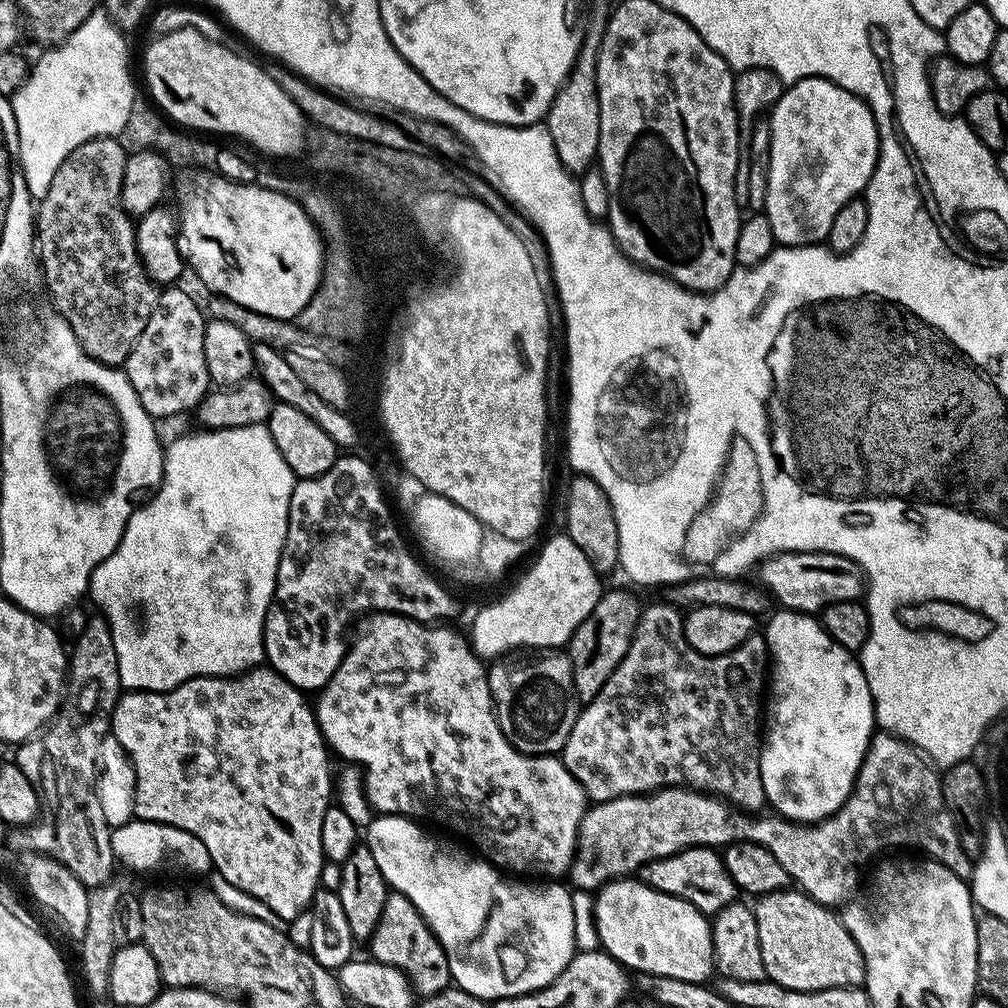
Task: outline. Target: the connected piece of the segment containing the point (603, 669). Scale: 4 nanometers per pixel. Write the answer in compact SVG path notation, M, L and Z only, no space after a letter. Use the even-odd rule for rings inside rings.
M616 588L613 592L605 591L600 601L590 610L590 614L574 630L574 634L567 642L566 651L572 669L574 670L574 686L576 687L577 701L587 702L595 698L606 686L610 674L626 658L626 650L630 650L630 642L634 630L640 621L642 603L632 592L623 592Z

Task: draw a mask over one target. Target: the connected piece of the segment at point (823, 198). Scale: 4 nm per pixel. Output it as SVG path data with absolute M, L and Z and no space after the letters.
M808 76L805 80L799 80L797 84L785 87L780 100L770 109L770 174L766 182L766 198L762 209L764 215L770 218L770 227L774 229L777 245L798 248L805 244L820 244L827 241L834 216L842 206L846 206L848 202L859 197L867 189L879 161L880 135L874 114L868 109L868 103L850 94L850 90L842 90L837 84L821 76Z

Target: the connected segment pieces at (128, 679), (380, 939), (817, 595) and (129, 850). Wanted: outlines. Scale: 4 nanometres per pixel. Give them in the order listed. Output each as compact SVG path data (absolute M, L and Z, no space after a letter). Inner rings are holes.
M255 424L254 426L242 426L241 428L214 428L211 430L196 430L193 436L180 436L171 445L170 443L164 450L164 483L161 484L159 490L147 502L140 505L134 514L130 514L130 518L126 522L126 530L122 534L122 538L118 542L116 549L110 554L110 558L106 558L99 566L90 574L90 582L88 583L87 595L92 596L92 600L97 604L99 611L107 620L112 637L114 638L114 650L118 654L118 674L120 675L121 685L125 689L135 690L137 692L168 692L172 688L177 688L182 682L194 679L194 677L202 676L232 676L239 675L251 668L259 667L264 661L264 626L265 616L268 613L270 602L273 600L274 586L277 580L278 562L281 558L282 546L285 544L286 530L288 529L289 520L289 504L292 497L292 487L297 482L297 477L292 475L290 466L286 466L286 458L282 458L282 454L278 454L278 446L274 444L273 438L268 433L264 424ZM139 608L144 608L144 628L140 628L140 620L135 616L135 612Z
M389 891L386 906L382 906L382 918L378 918L378 926L370 938L371 944L371 959L402 970L421 997L438 994L438 990L449 987L452 975L444 948L410 898L401 892Z
M777 552L759 565L759 583L781 609L819 614L834 602L860 600L866 592L864 573L850 558L829 552Z
M129 820L129 824L112 828L112 855L119 863L121 860L126 867L136 872L160 872L163 868L173 868L188 876L200 876L203 872L213 871L206 846L202 846L194 834L186 834L186 830L178 830L169 824L155 824L152 820Z

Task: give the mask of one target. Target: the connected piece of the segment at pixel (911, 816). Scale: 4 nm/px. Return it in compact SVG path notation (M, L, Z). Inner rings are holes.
M880 730L868 743L864 761L856 775L856 784L844 805L832 816L815 824L798 824L795 820L785 820L779 814L760 816L764 814L733 810L721 797L687 786L658 788L655 792L645 792L642 796L619 796L613 800L602 800L593 803L584 813L576 839L576 853L566 876L567 879L572 879L573 889L581 888L592 894L612 880L639 873L646 862L672 856L683 848L719 849L721 846L735 844L738 840L745 840L770 850L770 854L778 858L782 870L786 870L789 881L799 891L808 893L812 899L833 910L839 909L857 895L861 884L860 872L856 868L864 868L868 863L871 865L872 856L881 855L880 848L900 848L903 844L913 844L924 851L921 853L941 860L950 870L967 877L970 872L970 857L960 848L958 825L944 805L940 777L941 773L907 740L899 740L892 733Z

